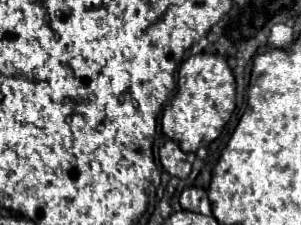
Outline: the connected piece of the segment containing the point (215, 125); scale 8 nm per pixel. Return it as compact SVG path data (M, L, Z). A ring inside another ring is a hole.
M218 54L190 56L178 72L178 92L162 112L162 132L184 152L196 152L214 142L236 108L236 84L228 62Z

